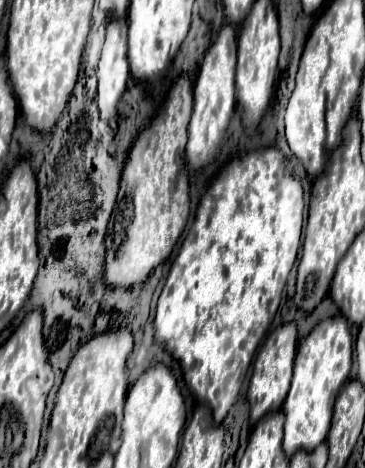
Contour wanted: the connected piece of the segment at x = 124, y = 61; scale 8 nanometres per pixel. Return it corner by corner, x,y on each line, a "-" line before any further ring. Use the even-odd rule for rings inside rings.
110,20
106,32
106,44
102,50
102,58
98,64
98,108
100,118
110,120
116,114
118,102
126,92
126,84
130,78
128,58
126,58
126,36
128,24
126,20

